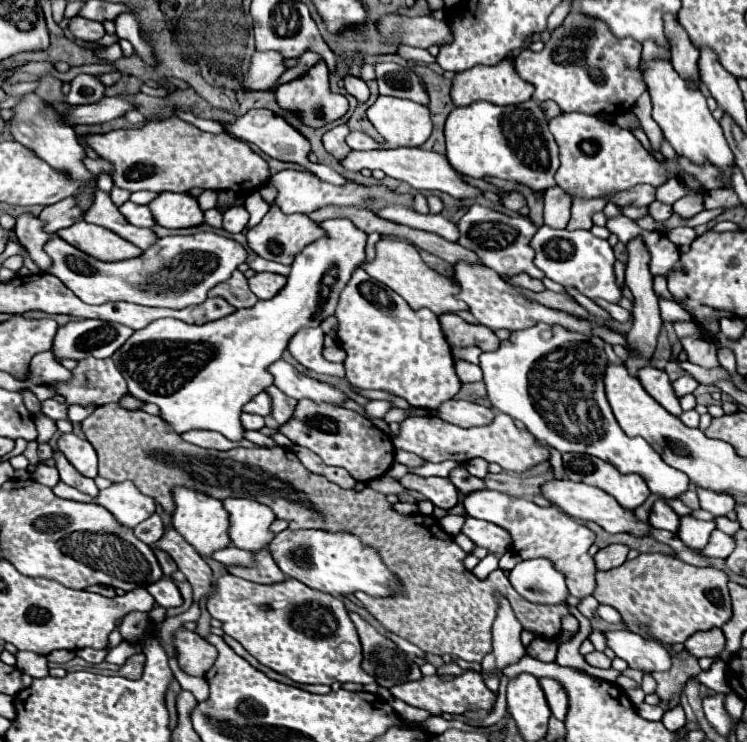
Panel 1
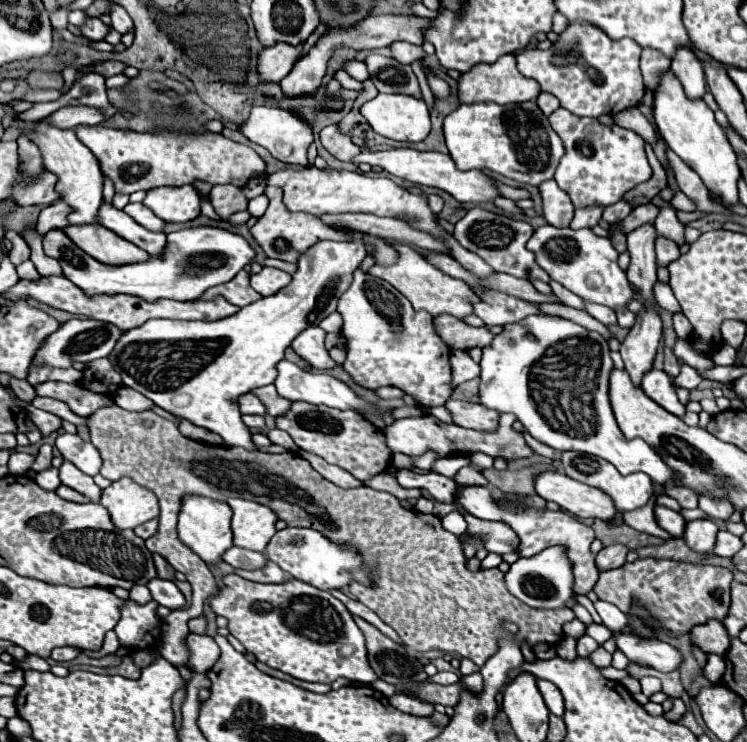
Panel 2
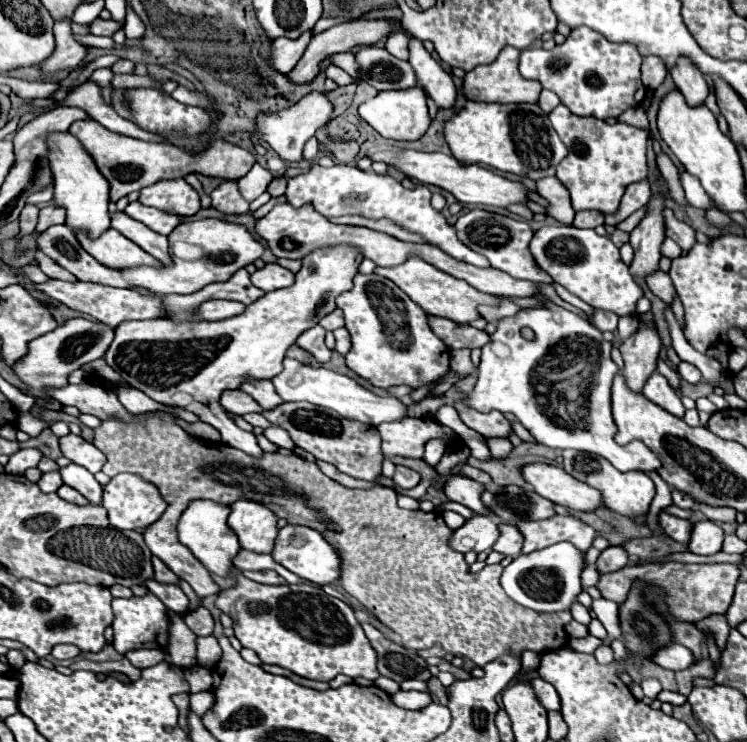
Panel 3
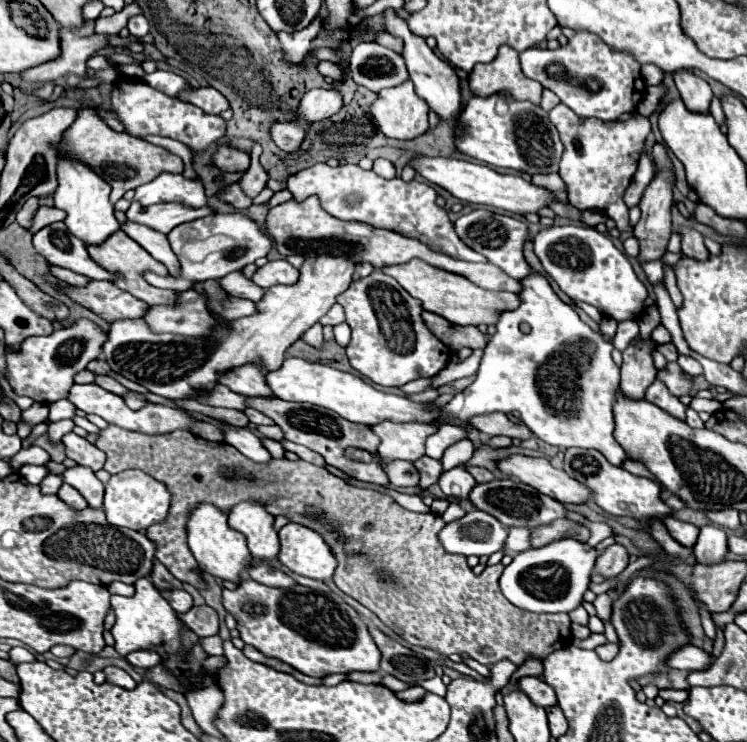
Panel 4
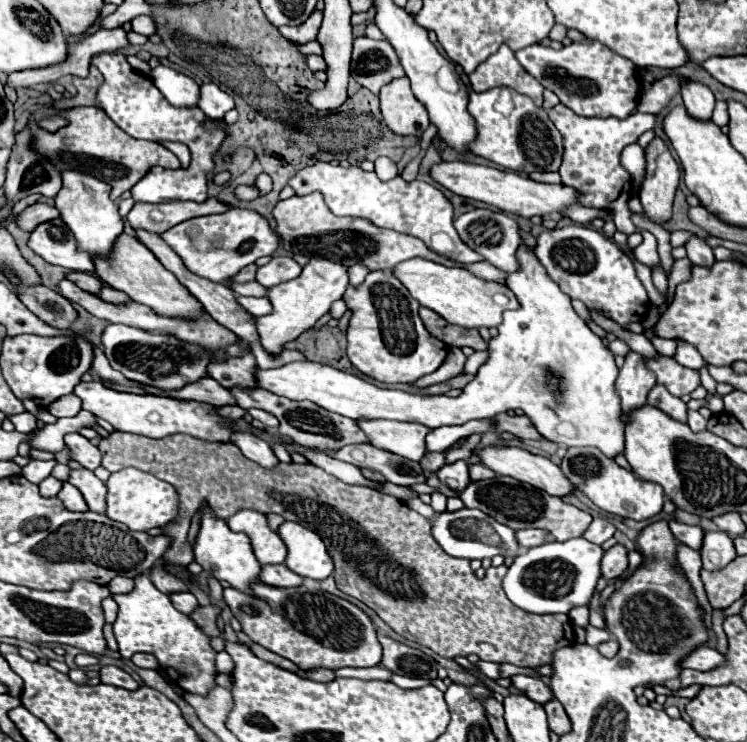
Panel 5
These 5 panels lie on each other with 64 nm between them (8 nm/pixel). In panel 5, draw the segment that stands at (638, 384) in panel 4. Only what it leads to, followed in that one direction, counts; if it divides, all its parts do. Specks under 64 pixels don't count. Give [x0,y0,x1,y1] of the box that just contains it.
[616,352,656,416]

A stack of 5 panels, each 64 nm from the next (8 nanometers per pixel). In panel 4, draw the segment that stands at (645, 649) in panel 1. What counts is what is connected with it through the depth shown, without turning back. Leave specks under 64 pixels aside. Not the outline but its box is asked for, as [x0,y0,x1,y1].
[670,644,712,670]

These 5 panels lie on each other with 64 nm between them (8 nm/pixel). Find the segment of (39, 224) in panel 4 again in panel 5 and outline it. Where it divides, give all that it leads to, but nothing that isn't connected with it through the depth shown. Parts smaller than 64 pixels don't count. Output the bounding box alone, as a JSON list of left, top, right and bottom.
[14,202,60,232]

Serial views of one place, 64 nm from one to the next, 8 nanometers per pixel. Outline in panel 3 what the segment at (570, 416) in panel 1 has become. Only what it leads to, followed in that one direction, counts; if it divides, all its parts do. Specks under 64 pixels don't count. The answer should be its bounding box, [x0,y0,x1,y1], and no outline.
[460,286,660,472]

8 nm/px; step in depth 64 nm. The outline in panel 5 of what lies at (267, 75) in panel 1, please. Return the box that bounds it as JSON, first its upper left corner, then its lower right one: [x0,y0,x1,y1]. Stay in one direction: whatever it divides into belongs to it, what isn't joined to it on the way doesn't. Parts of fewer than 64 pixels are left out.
[278,10,322,44]

